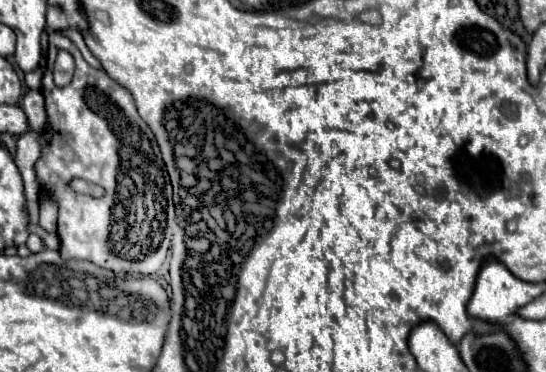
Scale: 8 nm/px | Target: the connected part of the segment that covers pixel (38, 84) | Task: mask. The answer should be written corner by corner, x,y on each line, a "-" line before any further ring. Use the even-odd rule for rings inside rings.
40,67
36,71
24,75
27,86
31,89
40,90
42,87
42,78
46,67

